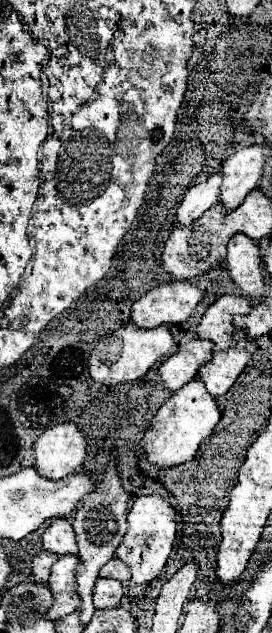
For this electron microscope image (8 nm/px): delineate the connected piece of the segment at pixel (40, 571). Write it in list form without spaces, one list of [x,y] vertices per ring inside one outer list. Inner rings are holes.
[[[41,552],[39,556],[35,556],[33,560],[33,578],[37,582],[47,582],[49,574],[51,574],[51,566],[57,562],[57,554],[53,552]]]

